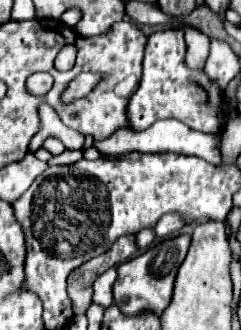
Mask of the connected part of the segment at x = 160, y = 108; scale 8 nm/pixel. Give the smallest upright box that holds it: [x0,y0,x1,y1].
[128,29,224,133]

